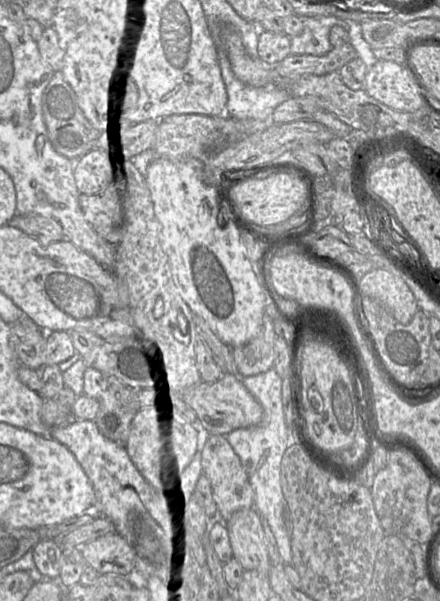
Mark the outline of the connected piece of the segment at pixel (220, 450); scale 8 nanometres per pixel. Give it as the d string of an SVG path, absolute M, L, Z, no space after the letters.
M209 435L201 450L201 466L203 475L210 481L213 498L223 521L239 510L253 508L253 491L248 475L226 436Z

